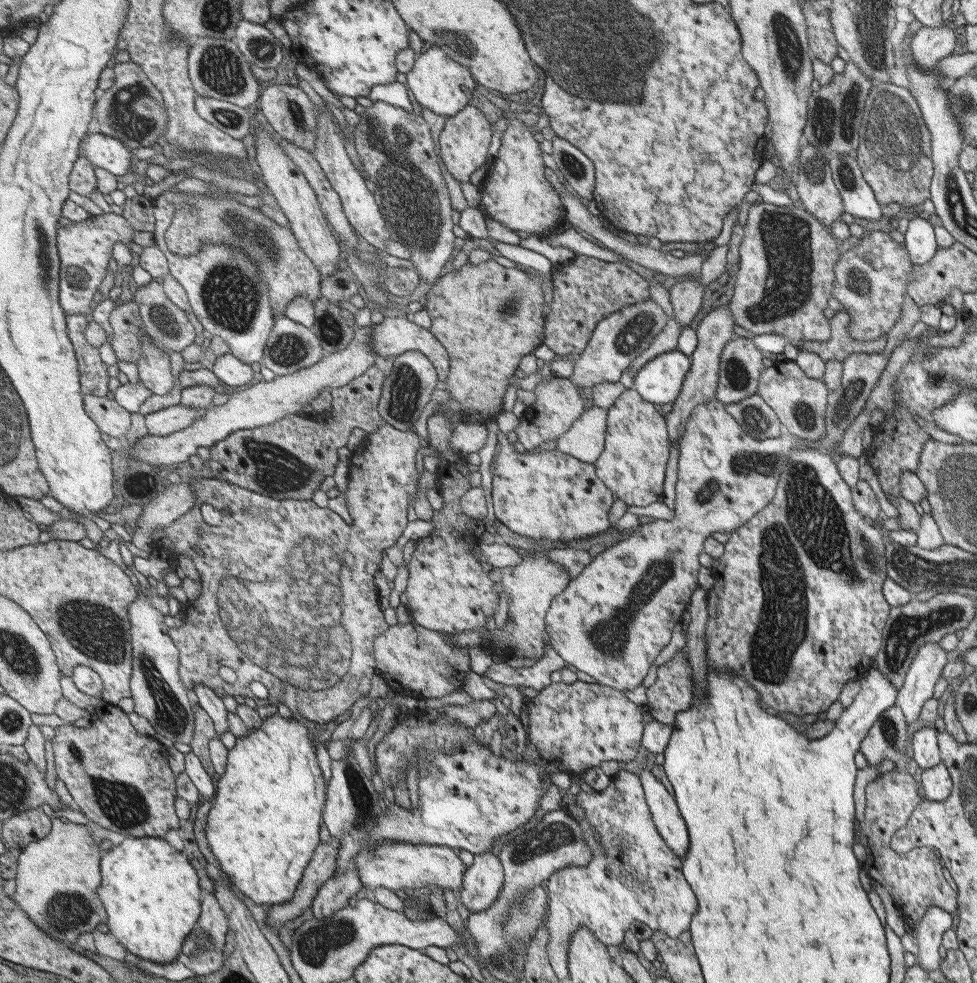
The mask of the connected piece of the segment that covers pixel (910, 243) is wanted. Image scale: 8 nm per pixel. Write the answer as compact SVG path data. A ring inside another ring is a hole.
M923 218L908 220L907 229L903 234L905 250L915 265L927 262L936 251L936 242L933 236L933 224Z

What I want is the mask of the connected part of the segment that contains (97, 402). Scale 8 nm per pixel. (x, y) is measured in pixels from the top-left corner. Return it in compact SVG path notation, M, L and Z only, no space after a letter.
M84 395L89 416L99 425L101 432L115 438L125 436L133 423L133 413L121 406L112 395Z

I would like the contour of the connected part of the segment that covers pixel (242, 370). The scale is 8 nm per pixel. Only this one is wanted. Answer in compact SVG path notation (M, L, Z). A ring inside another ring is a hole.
M232 353L214 358L212 371L223 383L233 387L253 383L259 378L249 364L245 364Z

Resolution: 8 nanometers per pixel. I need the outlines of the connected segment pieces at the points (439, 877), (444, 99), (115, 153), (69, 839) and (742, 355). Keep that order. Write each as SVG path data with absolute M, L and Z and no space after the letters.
M385 842L376 851L367 847L357 853L355 866L363 887L383 887L395 892L401 888L437 887L441 890L459 891L463 883L465 865L452 848L439 845L409 844L409 842Z
M426 46L424 50L416 55L412 68L405 73L405 89L416 104L431 111L433 114L444 118L454 116L467 106L467 100L473 92L473 80L467 66L459 66L453 62L439 46Z
M102 133L86 137L80 148L80 155L87 156L87 160L94 166L126 178L137 160L123 142Z
M54 814L49 816L53 829L46 838L37 840L21 850L20 856L14 866L16 868L16 890L12 898L27 912L27 916L49 936L65 942L75 943L79 934L91 933L101 922L107 920L105 904L101 904L99 889L103 885L101 876L101 857L104 851L99 848L99 840L93 840L93 828L88 825L61 822Z
M734 336L720 353L720 378L717 381L715 400L724 405L755 393L757 376L763 371L761 352L750 338Z

